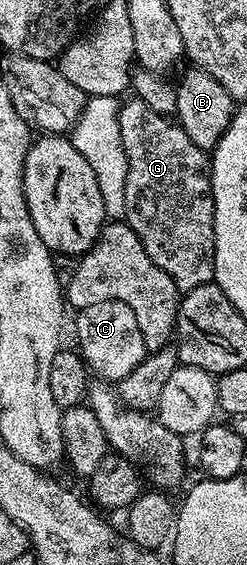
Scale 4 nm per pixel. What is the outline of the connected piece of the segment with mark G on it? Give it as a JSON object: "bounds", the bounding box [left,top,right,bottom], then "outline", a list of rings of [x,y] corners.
{"bounds":[118,97,214,293],"outline":[[[130,97],[118,114],[120,141],[128,161],[128,181],[124,181],[124,209],[127,223],[140,237],[148,257],[164,269],[185,293],[214,282],[214,194],[210,180],[211,156],[188,138],[188,133],[171,116],[156,113],[144,101]]]}

